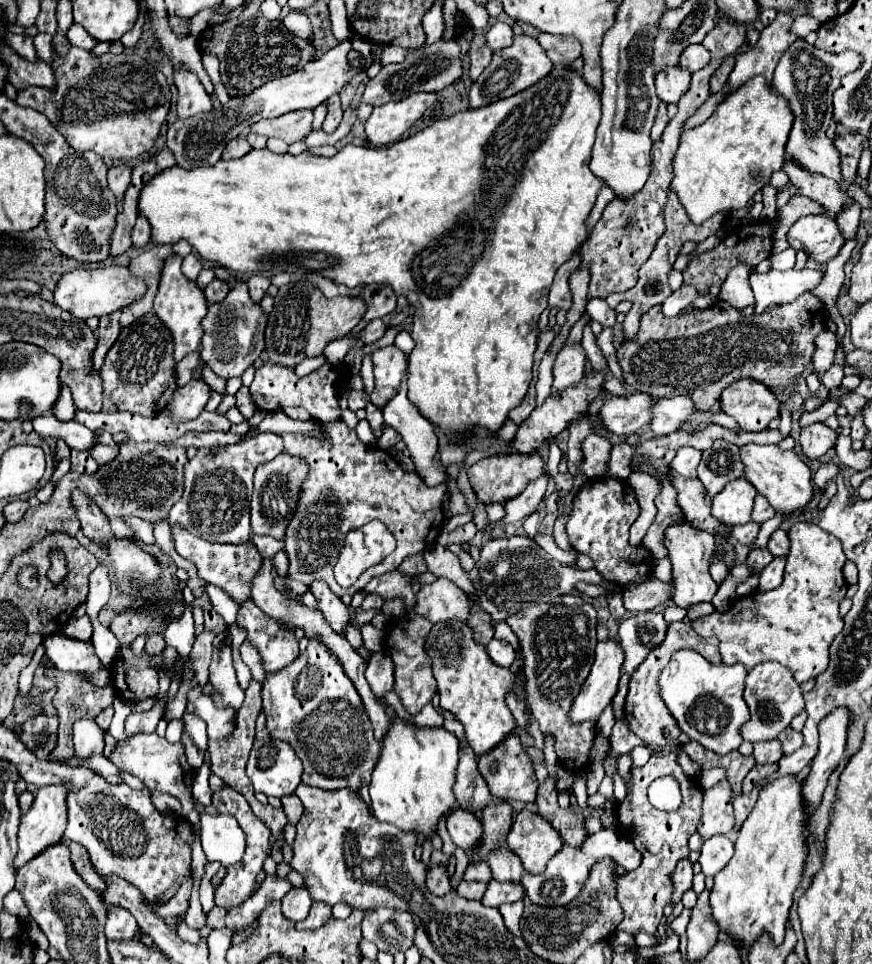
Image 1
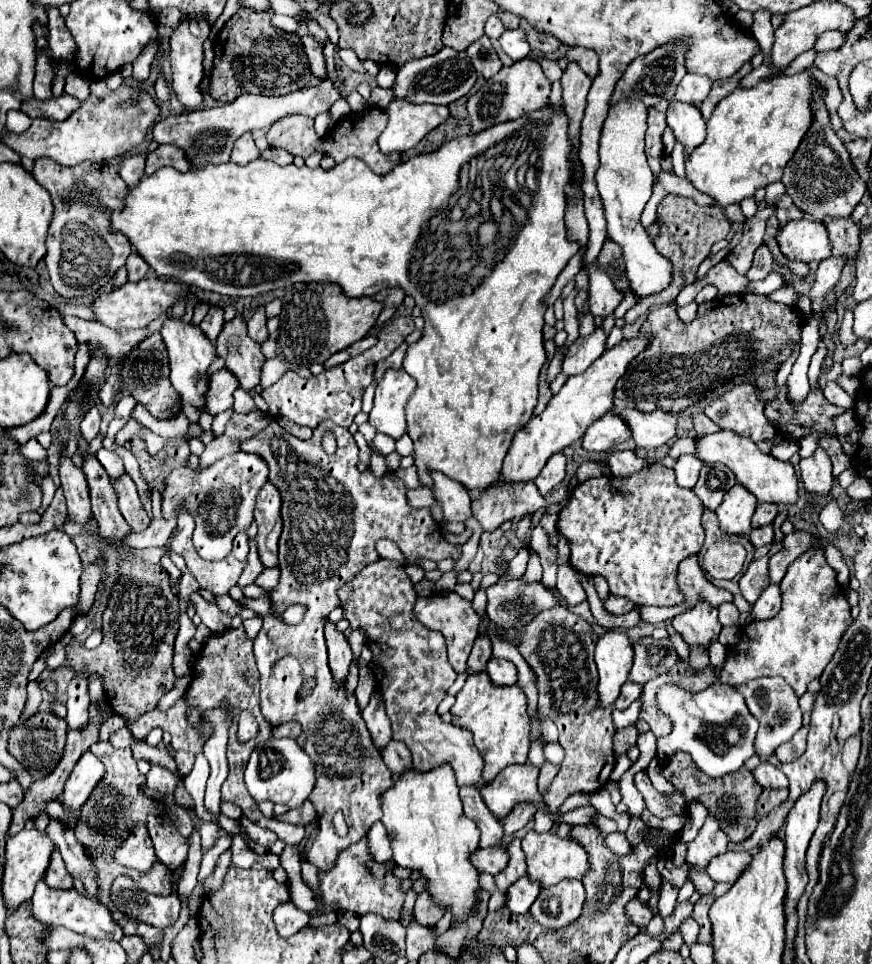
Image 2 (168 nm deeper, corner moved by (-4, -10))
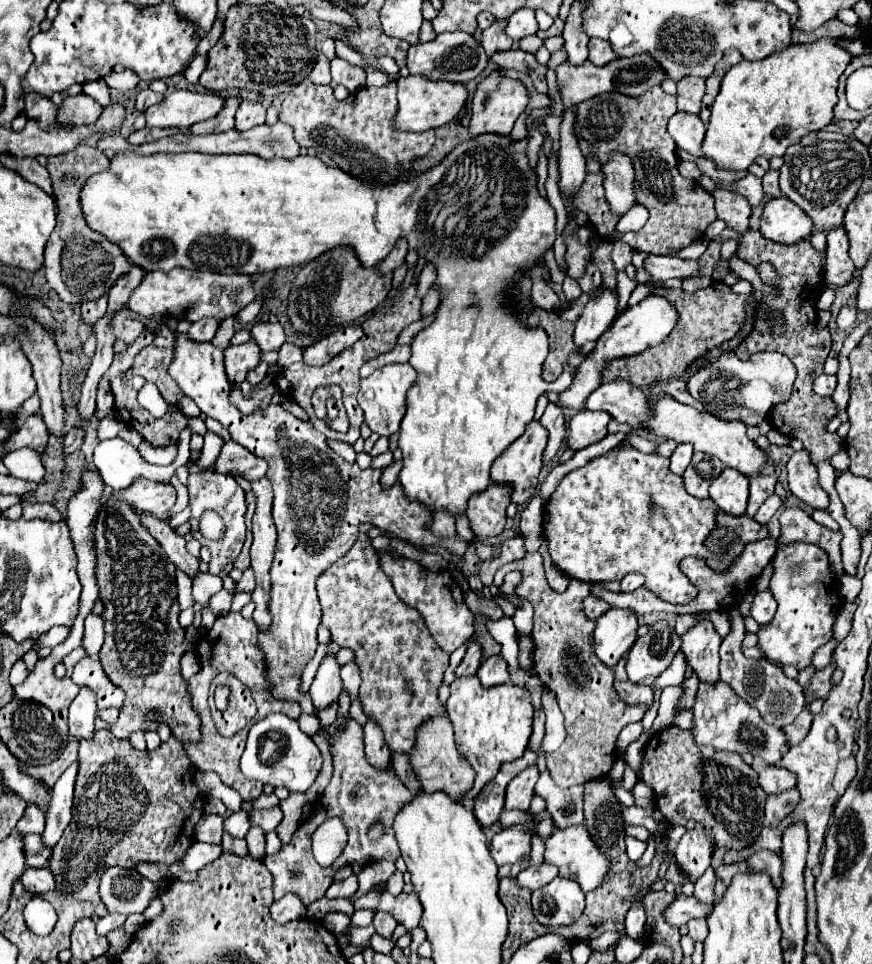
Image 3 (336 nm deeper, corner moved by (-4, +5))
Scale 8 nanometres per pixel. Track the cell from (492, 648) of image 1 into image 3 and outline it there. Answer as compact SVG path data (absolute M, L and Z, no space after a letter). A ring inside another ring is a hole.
M494 655L494 657L488 657L480 669L478 669L478 679L484 687L494 687L494 685L504 685L508 683L508 671L506 671L506 661L502 659L502 655Z

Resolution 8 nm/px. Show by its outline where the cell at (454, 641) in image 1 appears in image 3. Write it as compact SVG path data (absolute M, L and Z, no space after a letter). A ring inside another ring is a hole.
M476 675L454 679L450 691L452 693L446 701L446 713L454 725L454 739L460 753L464 753L466 761L476 771L476 779L470 793L458 799L458 803L464 805L466 801L474 801L480 789L496 777L502 763L522 757L532 733L534 707L530 703L530 695L526 689L508 683L484 689Z

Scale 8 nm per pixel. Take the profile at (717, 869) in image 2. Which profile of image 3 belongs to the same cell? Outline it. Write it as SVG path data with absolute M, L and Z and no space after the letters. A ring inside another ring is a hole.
M758 851L748 859L748 865L756 871L768 873L774 881L774 887L780 891L782 889L782 859L770 851Z

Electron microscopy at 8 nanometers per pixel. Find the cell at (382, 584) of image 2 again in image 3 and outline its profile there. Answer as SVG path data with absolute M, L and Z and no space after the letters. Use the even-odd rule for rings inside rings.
M356 541L352 549L340 557L322 577L318 577L318 597L322 605L320 625L330 631L330 639L340 647L354 651L354 663L360 669L360 703L368 719L376 721L384 733L384 741L392 753L408 753L418 725L440 713L444 705L438 701L438 689L442 685L444 671L448 669L448 653L428 633L422 617L416 609L398 599L390 579L380 571L378 553L370 541Z

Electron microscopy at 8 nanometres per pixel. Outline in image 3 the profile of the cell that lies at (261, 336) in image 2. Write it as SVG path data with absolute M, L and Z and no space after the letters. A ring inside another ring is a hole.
M256 321L252 327L252 337L262 351L280 351L286 341L284 329L278 323L260 323Z

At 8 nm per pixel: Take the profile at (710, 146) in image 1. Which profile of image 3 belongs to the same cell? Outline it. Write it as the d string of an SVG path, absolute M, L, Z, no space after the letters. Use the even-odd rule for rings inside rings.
M822 37L814 43L790 45L788 49L778 51L760 61L744 59L738 65L734 65L724 75L720 93L712 105L712 117L702 145L704 155L710 157L722 169L746 171L756 157L766 157L766 159L782 157L786 149L796 145L802 137L806 137L806 133L814 133L830 125L834 119L832 109L838 103L836 97L838 79L854 57L844 47L838 45L838 39L840 37Z

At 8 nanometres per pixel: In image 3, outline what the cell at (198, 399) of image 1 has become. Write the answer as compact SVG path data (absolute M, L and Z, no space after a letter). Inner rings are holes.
M246 341L242 345L230 345L224 351L224 363L226 363L226 375L234 387L240 387L240 383L246 379L246 373L254 369L260 363L262 351L258 349L256 341Z

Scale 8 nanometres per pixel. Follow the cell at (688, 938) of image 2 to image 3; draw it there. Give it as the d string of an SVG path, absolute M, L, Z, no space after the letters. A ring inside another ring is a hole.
M694 919L688 923L688 935L694 939L694 941L704 941L708 937L708 925L706 925L706 919Z

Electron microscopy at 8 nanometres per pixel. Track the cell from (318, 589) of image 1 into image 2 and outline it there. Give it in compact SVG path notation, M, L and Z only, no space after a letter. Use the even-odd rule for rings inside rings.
M326 620L326 644L328 644L328 662L334 674L334 680L342 682L348 676L348 666L352 662L352 650L350 650L350 642L344 636L344 632L340 632L338 626L330 620Z

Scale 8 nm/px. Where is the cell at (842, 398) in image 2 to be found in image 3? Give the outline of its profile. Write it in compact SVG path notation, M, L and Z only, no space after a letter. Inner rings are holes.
M822 373L822 375L814 381L812 389L814 389L814 393L820 395L820 397L830 397L830 395L834 393L834 389L836 389L836 375L824 375L824 373Z

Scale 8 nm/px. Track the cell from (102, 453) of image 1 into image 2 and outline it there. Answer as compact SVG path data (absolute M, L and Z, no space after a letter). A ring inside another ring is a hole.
M122 474L122 480L118 480L118 484L112 484L116 494L118 494L118 508L124 516L124 520L130 524L132 532L140 532L144 528L148 528L150 518L140 502L140 496L136 492L136 484L130 478L130 474Z

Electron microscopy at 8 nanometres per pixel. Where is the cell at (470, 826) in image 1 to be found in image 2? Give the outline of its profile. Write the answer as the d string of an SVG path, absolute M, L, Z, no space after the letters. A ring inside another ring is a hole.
M478 848L478 852L470 856L470 862L474 864L474 868L482 872L490 872L494 876L506 868L508 854L506 848Z

